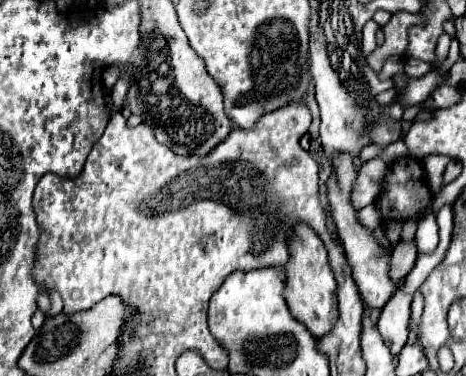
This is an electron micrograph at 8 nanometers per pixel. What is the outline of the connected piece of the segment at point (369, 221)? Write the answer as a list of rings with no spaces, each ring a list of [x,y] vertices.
[[[369,204],[369,206],[361,208],[359,214],[357,214],[357,220],[359,220],[359,224],[363,224],[365,228],[375,230],[375,228],[381,224],[381,216],[379,216],[377,206],[375,206],[375,204]]]

